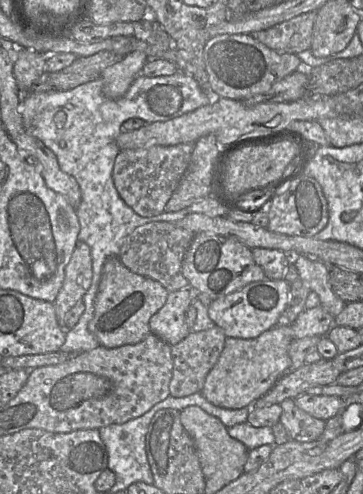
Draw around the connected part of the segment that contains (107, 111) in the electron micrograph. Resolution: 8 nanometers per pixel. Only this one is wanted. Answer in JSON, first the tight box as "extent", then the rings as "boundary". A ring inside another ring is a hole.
{"extent":[18,71,213,353],"boundary":[[[178,71],[174,75],[152,78],[139,74],[127,92],[118,99],[109,99],[104,96],[102,81],[98,78],[66,91],[29,93],[20,101],[18,113],[22,116],[25,131],[29,135],[40,139],[54,153],[61,170],[74,177],[79,184],[81,202],[75,209],[80,224],[78,241],[89,246],[92,257],[91,285],[82,299],[85,310],[74,327],[65,329],[65,342],[60,347],[61,352],[82,353],[100,346],[97,338],[89,331],[88,324],[94,314],[94,301],[104,262],[110,256],[119,257],[120,248],[126,237],[139,226],[153,222],[177,222],[189,214],[187,208],[185,208],[177,212],[163,212],[152,217],[142,217],[123,201],[112,178],[115,158],[120,151],[116,144],[116,138],[121,133],[121,125],[130,118],[140,118],[146,123],[167,121],[207,105],[212,100],[213,95],[209,91],[204,91],[190,74]]]}

